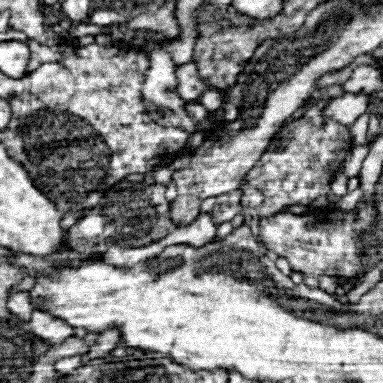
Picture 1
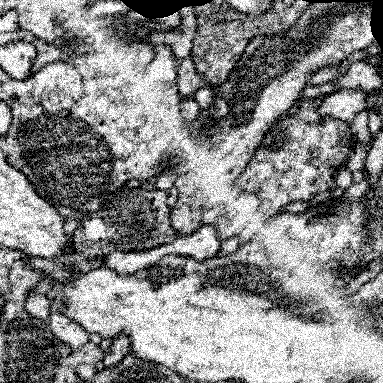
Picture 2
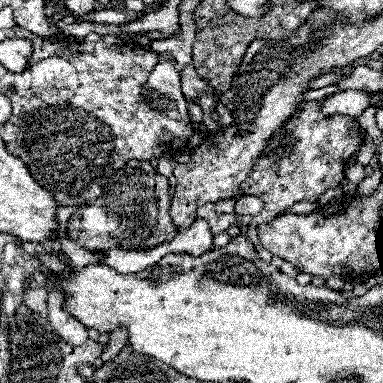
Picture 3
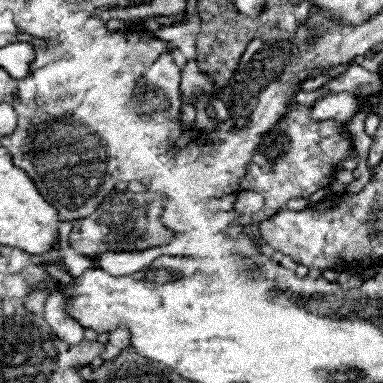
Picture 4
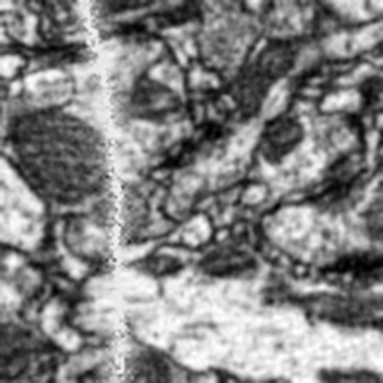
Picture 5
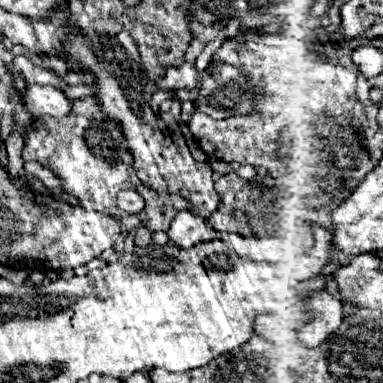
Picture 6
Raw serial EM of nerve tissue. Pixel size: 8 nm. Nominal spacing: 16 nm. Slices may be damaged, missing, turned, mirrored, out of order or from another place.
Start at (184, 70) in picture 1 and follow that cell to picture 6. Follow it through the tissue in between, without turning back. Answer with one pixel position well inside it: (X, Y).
(184, 77)

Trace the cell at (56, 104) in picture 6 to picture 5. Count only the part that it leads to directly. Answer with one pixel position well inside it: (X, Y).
(351, 101)

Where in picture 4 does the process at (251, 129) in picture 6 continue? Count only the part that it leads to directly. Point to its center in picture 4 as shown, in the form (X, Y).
(75, 161)

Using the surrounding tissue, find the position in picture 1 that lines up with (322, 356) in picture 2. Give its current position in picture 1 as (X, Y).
(315, 353)

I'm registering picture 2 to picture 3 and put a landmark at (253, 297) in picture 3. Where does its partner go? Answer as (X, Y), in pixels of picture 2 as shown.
(256, 302)

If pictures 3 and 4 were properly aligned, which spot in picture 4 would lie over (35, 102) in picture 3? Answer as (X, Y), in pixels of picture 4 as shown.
(40, 112)

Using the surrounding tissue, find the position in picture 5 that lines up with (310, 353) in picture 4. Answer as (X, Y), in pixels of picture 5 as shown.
(315, 357)

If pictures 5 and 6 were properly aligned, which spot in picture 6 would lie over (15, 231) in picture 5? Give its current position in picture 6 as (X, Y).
(363, 238)

